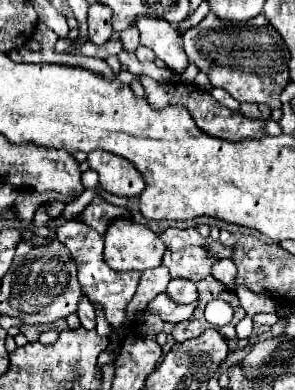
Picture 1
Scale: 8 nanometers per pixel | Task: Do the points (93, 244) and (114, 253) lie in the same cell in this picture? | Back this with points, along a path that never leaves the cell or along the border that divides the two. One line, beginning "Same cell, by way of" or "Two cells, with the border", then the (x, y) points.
Two cells, with the border (104, 236), (103, 258), (105, 259), (105, 262), (111, 268), (114, 268), (119, 272), (135, 271), (141, 273)

